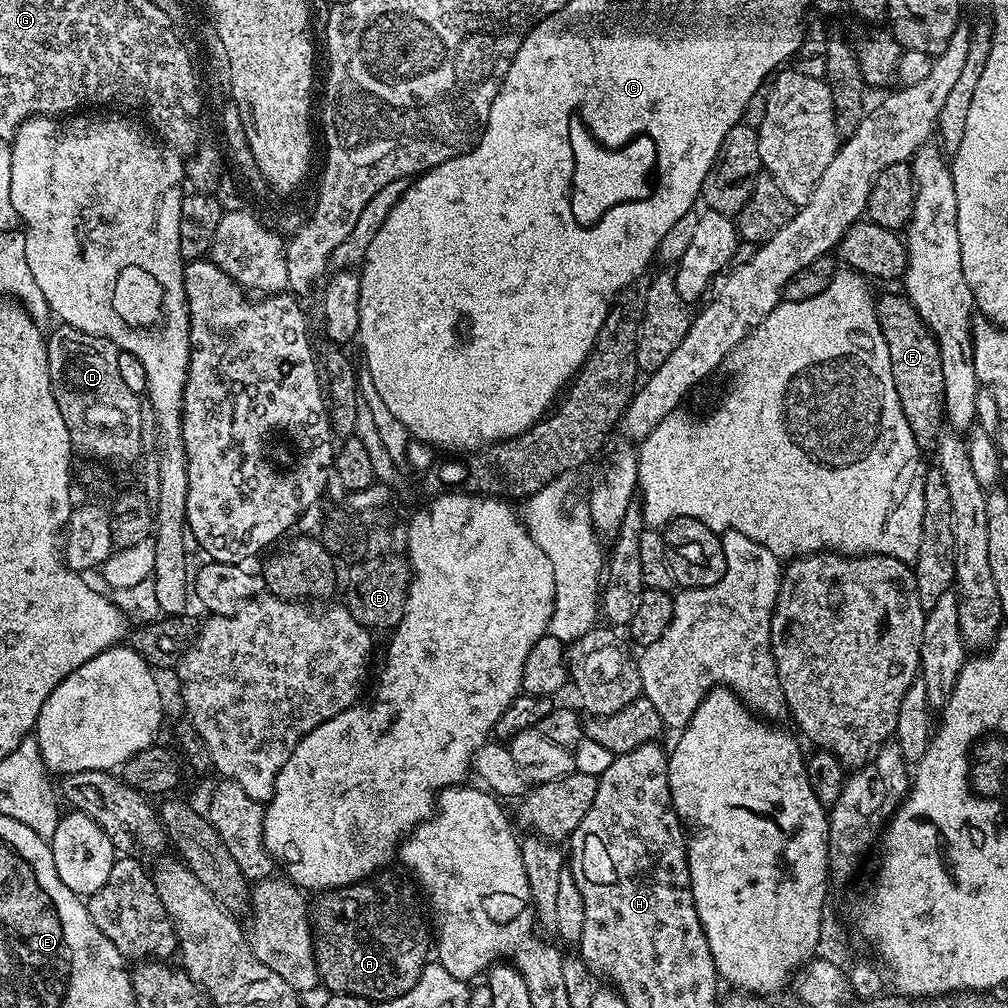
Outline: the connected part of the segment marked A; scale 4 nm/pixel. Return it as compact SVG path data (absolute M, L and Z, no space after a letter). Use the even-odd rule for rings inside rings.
M381 870L374 876L369 876L367 880L360 880L356 884L348 884L344 888L334 888L326 892L321 892L315 897L316 901L310 904L310 923L314 929L314 943L316 946L316 970L318 980L321 985L325 984L332 994L354 994L373 1002L382 1000L393 1000L406 990L410 990L418 982L425 964L430 960L430 924L424 921L424 916L420 913L420 904L416 901L417 889L411 883L407 884L400 876L395 876L392 870Z

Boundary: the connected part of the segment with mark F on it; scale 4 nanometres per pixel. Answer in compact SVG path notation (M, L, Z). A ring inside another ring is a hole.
M888 292L876 300L876 317L882 330L882 338L886 338L886 346L890 350L890 374L894 374L894 390L898 390L898 402L902 402L902 410L906 414L906 422L910 422L910 430L921 450L932 450L936 446L936 437L942 431L942 411L944 407L944 379L942 378L942 358L938 350L936 336L922 322L918 310L908 301L907 296Z

